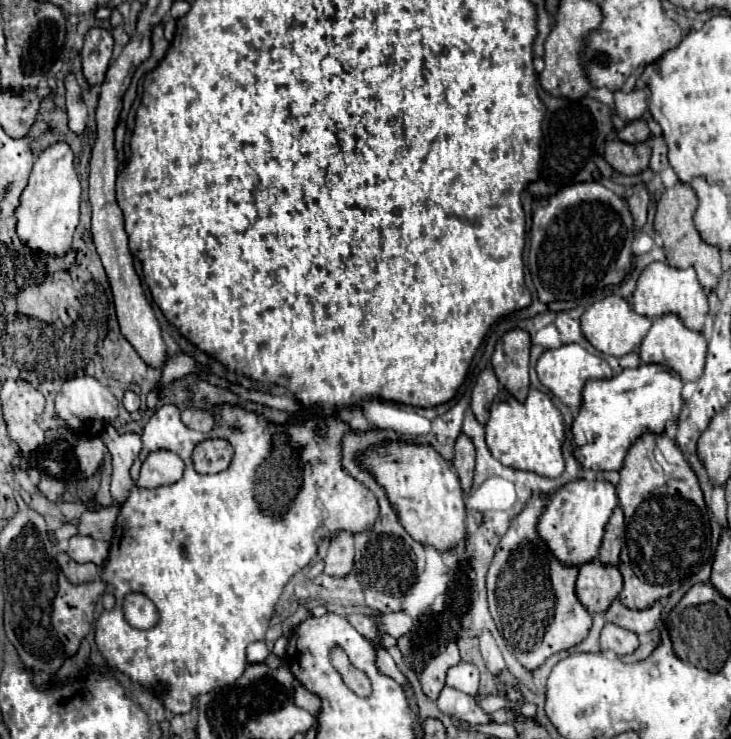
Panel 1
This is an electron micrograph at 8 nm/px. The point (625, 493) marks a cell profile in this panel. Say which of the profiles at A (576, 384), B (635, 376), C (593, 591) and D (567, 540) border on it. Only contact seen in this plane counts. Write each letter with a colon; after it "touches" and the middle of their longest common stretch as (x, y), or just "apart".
A: apart
B: touches (635, 441)
C: touches (622, 579)
D: touches (616, 495)

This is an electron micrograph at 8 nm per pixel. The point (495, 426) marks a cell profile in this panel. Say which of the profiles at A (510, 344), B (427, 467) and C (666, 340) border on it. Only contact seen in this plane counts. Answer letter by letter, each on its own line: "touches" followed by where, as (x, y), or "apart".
A: touches (514, 397)
B: apart
C: apart

